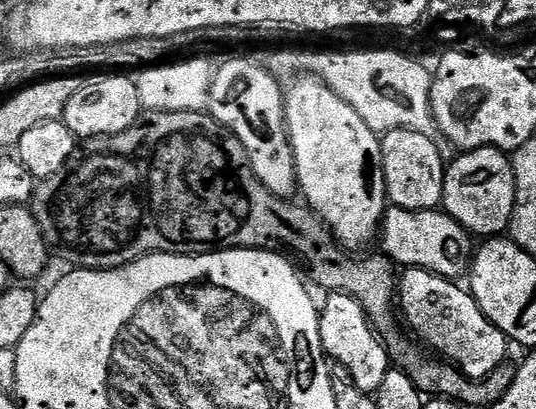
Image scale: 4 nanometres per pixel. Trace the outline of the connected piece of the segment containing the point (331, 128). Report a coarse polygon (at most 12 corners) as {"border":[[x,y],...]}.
{"border":[[313,75],[285,90],[297,188],[347,250],[386,216],[382,142]]}

